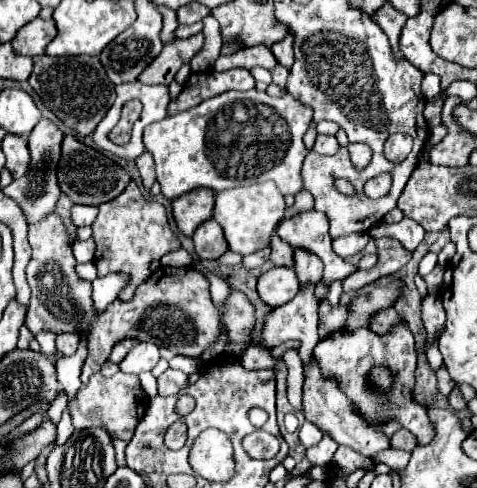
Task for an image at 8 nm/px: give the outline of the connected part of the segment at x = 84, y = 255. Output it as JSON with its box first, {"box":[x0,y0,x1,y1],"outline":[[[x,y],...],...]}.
{"box":[74,239,94,263],"outline":[[[94,239],[74,243],[74,257],[76,257],[78,263],[94,261]]]}

